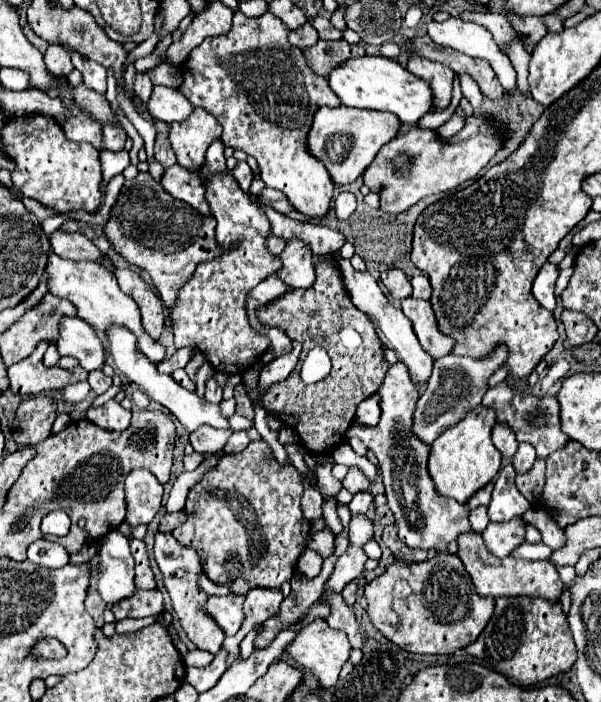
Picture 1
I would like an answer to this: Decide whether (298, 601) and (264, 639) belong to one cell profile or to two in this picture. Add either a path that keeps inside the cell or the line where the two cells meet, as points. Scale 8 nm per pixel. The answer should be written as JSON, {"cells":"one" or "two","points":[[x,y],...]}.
{"cells":"one","points":[[293,617]]}

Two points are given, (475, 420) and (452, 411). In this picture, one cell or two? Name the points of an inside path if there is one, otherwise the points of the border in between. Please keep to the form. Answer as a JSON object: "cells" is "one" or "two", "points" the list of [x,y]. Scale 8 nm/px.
{"cells":"two","points":[[430,446],[446,429],[457,425],[472,409],[481,404]]}

